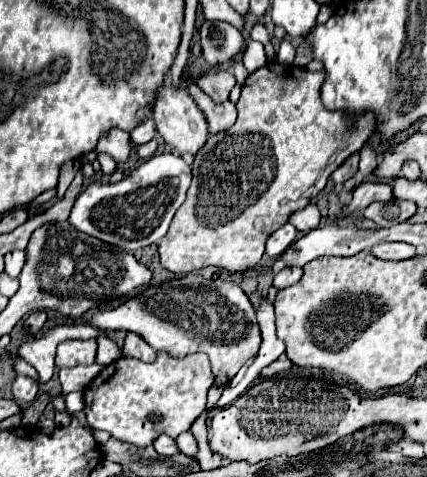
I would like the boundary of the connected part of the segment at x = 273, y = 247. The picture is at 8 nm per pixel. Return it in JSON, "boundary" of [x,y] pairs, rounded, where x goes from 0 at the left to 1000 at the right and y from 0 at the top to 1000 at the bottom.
{"boundary":[[[667,468],[658,480],[649,480],[630,501],[625,501],[625,530],[630,535],[653,535],[677,509],[686,509],[686,497],[696,497],[696,480],[681,468]]]}

